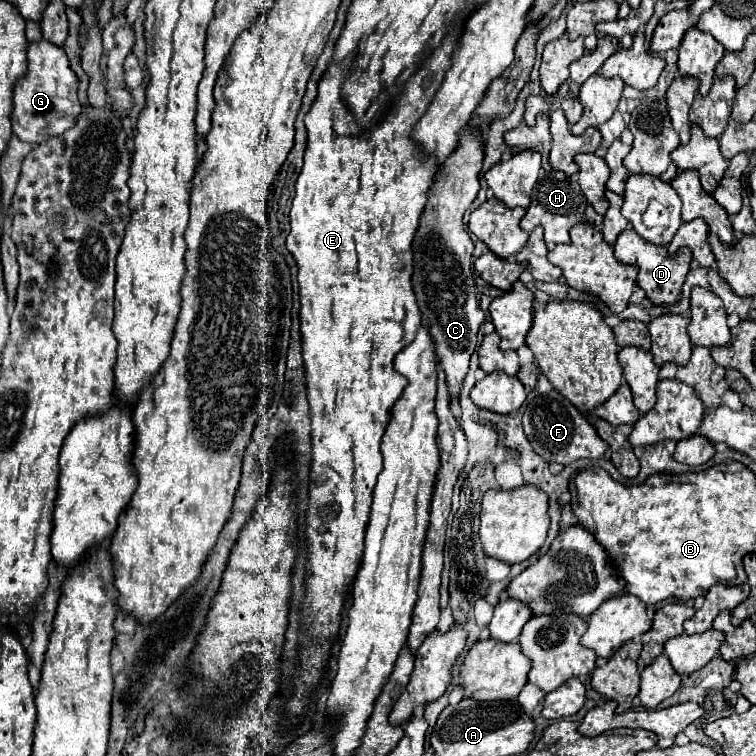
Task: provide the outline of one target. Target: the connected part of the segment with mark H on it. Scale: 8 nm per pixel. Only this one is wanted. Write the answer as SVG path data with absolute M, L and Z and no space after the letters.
M547 172L537 186L533 188L531 194L531 206L527 208L525 216L521 218L521 228L525 232L531 232L535 226L543 226L545 230L545 242L549 248L569 242L569 230L571 226L575 226L577 222L585 220L585 208L587 208L587 200L577 184L577 180L569 178L563 172Z

